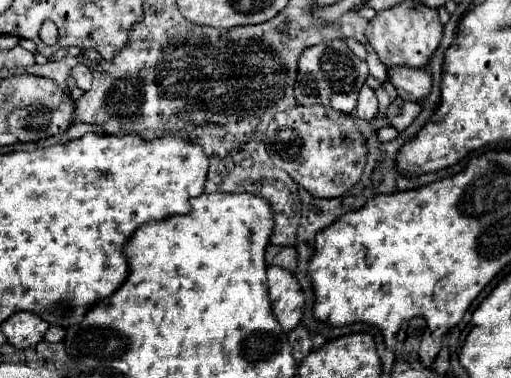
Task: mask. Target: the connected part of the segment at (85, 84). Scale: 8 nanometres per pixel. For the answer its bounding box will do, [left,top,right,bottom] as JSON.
[71,62,91,90]

